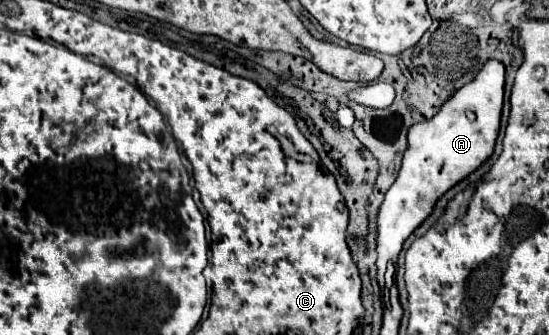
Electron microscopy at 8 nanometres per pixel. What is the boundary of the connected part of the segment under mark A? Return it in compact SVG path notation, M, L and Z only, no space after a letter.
M486 61L478 75L460 87L432 119L410 127L400 173L386 191L378 211L376 263L396 263L402 243L432 213L434 203L492 155L500 129L504 77L506 69L500 61Z

